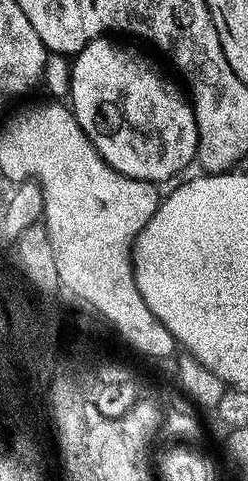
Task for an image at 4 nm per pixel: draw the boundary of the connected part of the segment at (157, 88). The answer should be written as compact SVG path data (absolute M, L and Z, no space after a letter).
M105 36L95 38L90 44L86 44L86 48L82 48L79 54L75 55L74 61L71 63L72 72L72 89L70 91L70 109L72 115L78 120L78 124L82 128L82 132L86 132L86 136L90 140L90 144L94 144L94 148L98 148L98 152L102 156L102 160L106 160L106 164L110 164L110 168L114 168L118 172L122 172L131 178L137 178L143 182L153 184L161 184L167 178L172 178L175 174L180 174L188 165L193 165L196 156L196 145L198 144L198 124L196 117L192 111L191 101L186 97L185 91L180 90L172 82L167 82L146 59L140 54L131 54L128 50L123 50L120 46L115 46L111 42L111 37Z

